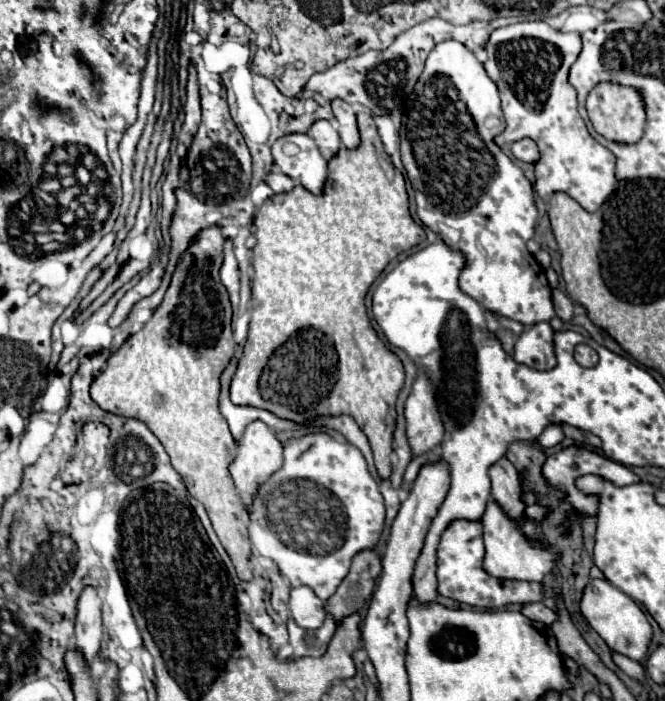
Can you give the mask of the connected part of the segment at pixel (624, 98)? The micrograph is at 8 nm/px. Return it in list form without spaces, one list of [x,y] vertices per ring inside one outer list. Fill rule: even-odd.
[[[615,83],[597,85],[587,97],[587,113],[595,131],[609,141],[631,145],[641,139],[641,131],[645,125],[645,109],[643,109],[641,95],[631,87],[621,87]]]

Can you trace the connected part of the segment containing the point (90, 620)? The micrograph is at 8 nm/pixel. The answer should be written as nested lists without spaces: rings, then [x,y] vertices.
[[[93,585],[83,587],[77,599],[75,639],[77,639],[77,649],[91,663],[99,651],[99,641],[101,641],[101,599]]]

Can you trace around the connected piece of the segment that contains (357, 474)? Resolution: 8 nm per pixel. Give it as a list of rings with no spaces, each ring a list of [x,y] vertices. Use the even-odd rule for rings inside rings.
[[[319,431],[285,443],[283,467],[257,489],[247,513],[249,537],[255,551],[273,559],[291,587],[309,587],[319,599],[327,601],[349,573],[351,557],[377,545],[385,521],[385,501],[367,469],[363,453],[355,445],[335,441],[331,435]]]

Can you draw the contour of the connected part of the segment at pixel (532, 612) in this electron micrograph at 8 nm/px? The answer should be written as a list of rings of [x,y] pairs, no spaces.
[[[527,603],[523,605],[523,611],[521,611],[525,617],[529,617],[531,621],[539,621],[543,625],[551,625],[559,619],[559,615],[551,609],[547,609],[543,603]]]

